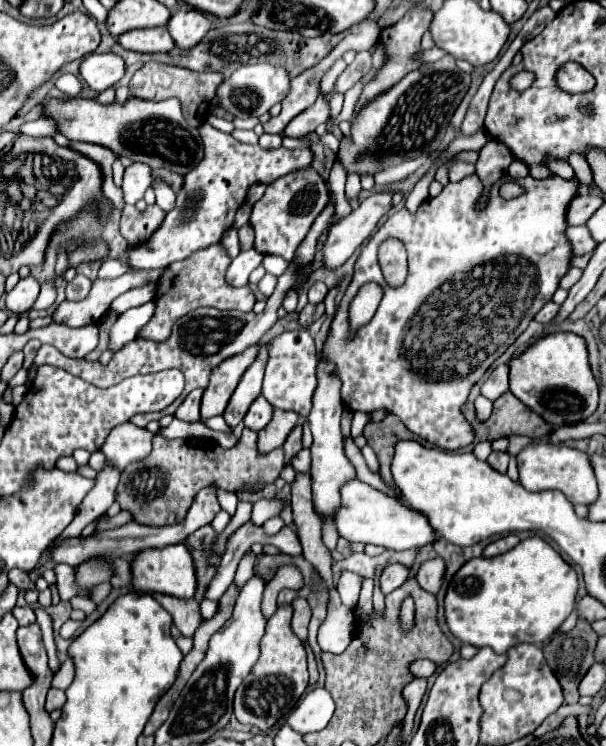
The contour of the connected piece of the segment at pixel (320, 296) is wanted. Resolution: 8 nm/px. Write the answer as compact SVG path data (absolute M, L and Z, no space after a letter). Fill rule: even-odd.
M322 282L312 284L310 290L308 290L308 300L310 300L310 304L320 304L320 302L326 298L326 292L328 292L328 288L326 288Z

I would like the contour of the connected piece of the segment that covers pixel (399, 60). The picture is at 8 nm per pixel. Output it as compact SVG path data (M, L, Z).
M412 8L412 10L410 10L402 20L398 20L392 28L382 30L380 38L382 38L382 42L386 44L386 48L388 48L388 52L390 52L392 58L388 60L388 66L384 66L384 68L378 72L376 80L372 80L372 82L364 88L364 92L362 92L362 96L360 96L358 104L356 104L356 112L360 110L360 104L364 104L364 100L370 100L372 96L378 96L380 92L384 92L384 88L390 88L392 84L396 84L396 80L400 80L404 74L408 74L410 70L418 68L418 64L412 60L412 56L414 56L414 52L420 50L422 34L424 34L426 28L430 26L430 22L432 22L432 12L422 10L422 8Z

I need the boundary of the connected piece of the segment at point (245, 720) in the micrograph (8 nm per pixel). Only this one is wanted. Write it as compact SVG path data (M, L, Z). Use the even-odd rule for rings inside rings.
M280 606L266 626L266 634L260 642L260 658L252 672L246 676L244 684L236 690L234 714L242 724L256 726L258 730L270 730L282 716L296 708L300 696L304 694L309 683L309 672L306 668L306 648L302 640L290 628L292 606Z

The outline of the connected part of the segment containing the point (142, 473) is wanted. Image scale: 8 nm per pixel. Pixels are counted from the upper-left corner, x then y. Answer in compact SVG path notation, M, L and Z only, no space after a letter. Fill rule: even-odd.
M300 424L292 428L282 448L274 448L272 452L262 454L258 450L258 434L248 428L244 428L242 438L230 450L220 448L216 440L212 438L168 440L156 434L152 454L142 462L130 464L120 476L116 502L122 506L122 510L132 512L134 520L140 524L172 526L186 518L194 496L210 484L218 484L224 490L238 490L246 484L252 484L252 486L272 484L284 466L284 452L286 452L286 464L288 464L290 458L302 450L302 426Z

